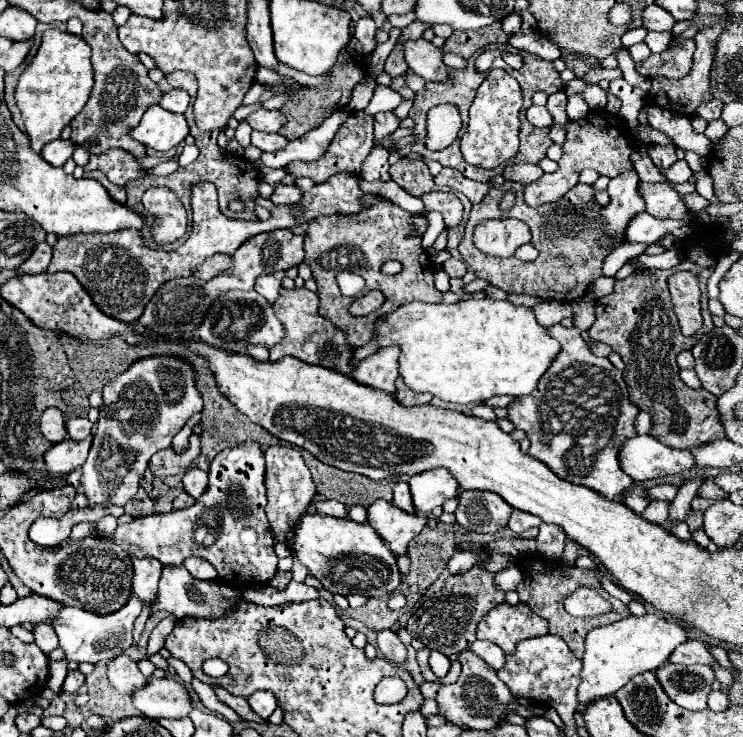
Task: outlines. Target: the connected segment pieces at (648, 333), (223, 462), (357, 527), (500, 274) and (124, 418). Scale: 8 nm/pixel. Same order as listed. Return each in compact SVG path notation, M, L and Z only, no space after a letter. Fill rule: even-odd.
M684 259L666 271L648 271L646 275L630 275L616 281L614 293L596 301L596 323L588 329L594 341L606 343L624 361L624 381L634 405L652 415L652 429L648 435L664 443L696 443L724 439L724 427L716 419L716 397L704 389L690 389L678 377L676 355L684 349L692 349L698 337L684 337L678 331L678 321L672 311L670 293L666 287L668 277L678 271L691 271L698 277L701 288L701 313L703 327L699 336L710 332L715 326L708 309L707 281L712 269L702 269Z
M246 441L234 449L224 449L212 463L210 463L210 485L208 489L204 491L204 495L188 509L184 511L170 511L170 513L154 513L154 515L146 515L146 517L136 517L132 519L130 523L124 523L124 525L118 525L112 539L116 541L116 545L124 547L130 551L130 555L138 557L138 559L144 559L144 557L150 557L150 559L158 559L164 567L180 567L184 563L184 559L188 557L200 557L200 559L206 559L216 571L218 571L218 579L226 585L232 585L232 587L242 587L242 583L246 585L258 585L258 583L268 583L274 573L276 573L276 553L274 553L274 537L272 537L272 531L270 531L270 525L268 525L268 519L266 519L266 513L264 513L264 507L266 507L266 487L264 487L264 453L260 451L260 445L258 443L252 443L252 441ZM236 503L242 503L246 505L248 509L246 511L238 511L236 509Z
M304 513L286 541L298 561L322 581L324 589L338 595L360 593L364 597L386 597L400 585L400 571L396 557L384 545L380 535L368 523L354 523L352 519L338 519L320 513Z
M506 181L500 189L490 189L490 193L484 197L484 201L476 203L470 211L470 217L466 221L464 237L458 245L458 251L462 259L474 269L478 279L486 279L490 285L500 287L508 293L526 293L542 299L558 299L558 301L576 301L586 295L586 289L594 279L602 275L602 261L610 253L608 249L602 249L598 245L600 233L602 233L602 217L600 217L600 205L594 201L594 187L592 185L574 185L560 201L552 205L544 205L538 209L528 209L524 203L524 187L520 183ZM512 191L516 195L516 203L510 209L500 207L502 193ZM488 217L516 217L524 221L532 231L532 245L538 249L538 259L534 263L518 261L516 257L500 259L494 255L486 255L478 251L472 245L472 231L478 225L478 221Z
M148 357L148 359L136 361L128 371L124 371L122 375L118 375L116 379L104 385L102 397L104 397L104 403L100 407L100 419L96 423L90 455L82 467L80 485L88 499L86 507L92 507L92 505L122 507L138 493L140 489L138 479L144 475L150 457L156 451L170 447L172 437L186 425L186 421L194 413L200 413L202 397L194 385L194 369L176 357Z

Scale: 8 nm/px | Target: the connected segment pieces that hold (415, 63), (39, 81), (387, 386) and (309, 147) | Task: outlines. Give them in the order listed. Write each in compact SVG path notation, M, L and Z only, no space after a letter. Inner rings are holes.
M426 39L406 41L404 59L408 67L420 75L424 81L444 81L448 79L448 67L442 63L442 51Z
M46 29L36 57L24 69L16 85L16 105L22 113L30 145L36 153L40 153L46 143L60 137L62 129L86 105L92 87L94 79L88 43L78 35L58 29Z
M382 349L352 367L350 377L360 385L380 389L384 393L394 393L394 381L398 379L398 349Z
M338 109L320 127L302 135L300 139L290 141L284 149L274 151L274 153L262 153L260 159L256 161L256 165L280 169L280 167L286 167L290 161L298 161L298 159L300 161L316 161L316 159L320 159L324 155L324 151L328 149L338 127L346 121L346 113L348 113L346 109Z

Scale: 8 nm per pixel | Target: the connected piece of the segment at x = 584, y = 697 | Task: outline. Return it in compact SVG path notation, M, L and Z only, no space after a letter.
M646 613L644 617L628 617L618 623L592 629L584 641L582 655L582 671L578 693L578 713L586 709L596 699L604 699L622 689L634 675L644 671L656 671L660 663L664 663L672 651L684 641L686 631L674 619L664 619L660 613Z

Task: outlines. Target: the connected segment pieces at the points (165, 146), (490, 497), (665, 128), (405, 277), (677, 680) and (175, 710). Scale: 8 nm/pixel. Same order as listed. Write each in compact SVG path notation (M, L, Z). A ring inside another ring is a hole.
M152 105L140 119L136 127L130 129L130 137L140 141L154 151L170 151L178 147L188 135L188 123L184 115Z
M462 491L460 505L456 509L456 523L480 531L480 533L496 533L506 527L512 507L500 499L496 493L488 491Z
M650 105L650 107L646 107L646 111L648 111L648 123L654 129L666 133L676 147L680 147L684 151L694 151L700 157L708 157L708 153L712 151L712 141L708 141L706 135L694 133L688 117L682 117L664 107L658 107L658 105Z
M368 195L366 201L372 205L368 205L364 211L356 215L318 217L316 221L310 223L306 239L304 239L304 251L306 251L304 263L310 265L312 277L318 285L316 295L320 301L318 303L320 315L332 321L336 329L340 329L346 335L346 341L352 347L362 347L370 341L376 317L372 317L372 313L362 315L362 317L354 317L348 313L348 305L356 297L342 297L342 293L336 293L336 275L340 271L352 271L366 281L360 295L366 295L372 289L378 289L384 293L384 303L376 309L378 315L390 313L392 309L406 305L410 301L424 301L424 303L442 301L442 293L436 291L434 287L434 265L430 257L426 255L426 251L422 249L420 237L410 235L412 233L410 213L378 195ZM388 259L402 261L404 265L402 273L384 275L380 267Z
M666 663L656 671L656 679L676 705L688 711L702 711L706 709L706 697L712 691L710 685L716 677L706 665Z
M150 677L144 685L144 689L136 689L136 695L132 695L134 707L150 719L162 719L162 717L186 717L192 709L190 697L186 689L176 683L174 679L156 679Z

